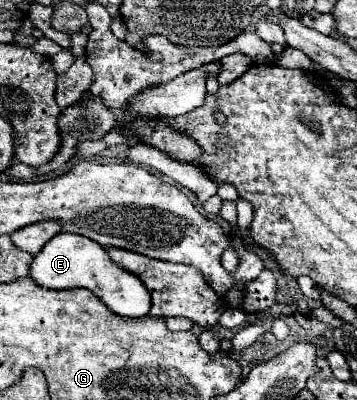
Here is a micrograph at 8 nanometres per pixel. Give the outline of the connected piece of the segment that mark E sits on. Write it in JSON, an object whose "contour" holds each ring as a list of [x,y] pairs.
{"contour":[[[59,233],[37,253],[31,265],[31,279],[45,289],[75,289],[85,287],[93,291],[113,313],[123,317],[143,317],[151,309],[151,295],[141,279],[119,265],[115,265],[109,253],[95,241],[75,235]]]}

